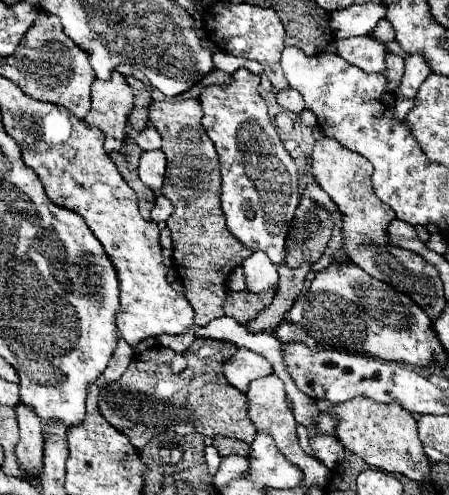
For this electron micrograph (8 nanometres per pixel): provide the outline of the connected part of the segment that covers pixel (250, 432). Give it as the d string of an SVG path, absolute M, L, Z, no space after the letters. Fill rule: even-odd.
M197 338L185 352L187 368L173 374L171 360L173 350L165 346L153 346L145 352L137 352L125 374L107 384L101 390L99 410L117 430L125 432L133 446L139 450L157 434L173 430L177 434L199 432L203 436L233 436L247 444L255 438L255 426L247 416L247 398L237 388L229 386L221 374L221 362L233 354L235 346L229 342L217 342L211 338Z

